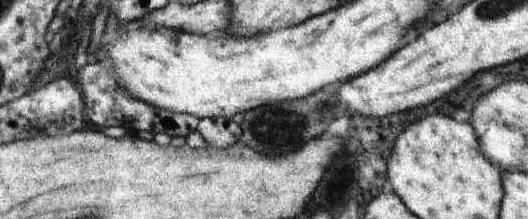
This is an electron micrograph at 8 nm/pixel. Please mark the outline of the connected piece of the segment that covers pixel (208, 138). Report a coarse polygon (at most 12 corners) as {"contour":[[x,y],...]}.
{"contour":[[225,117],[200,119],[197,131],[207,146],[227,148],[241,127]]}

